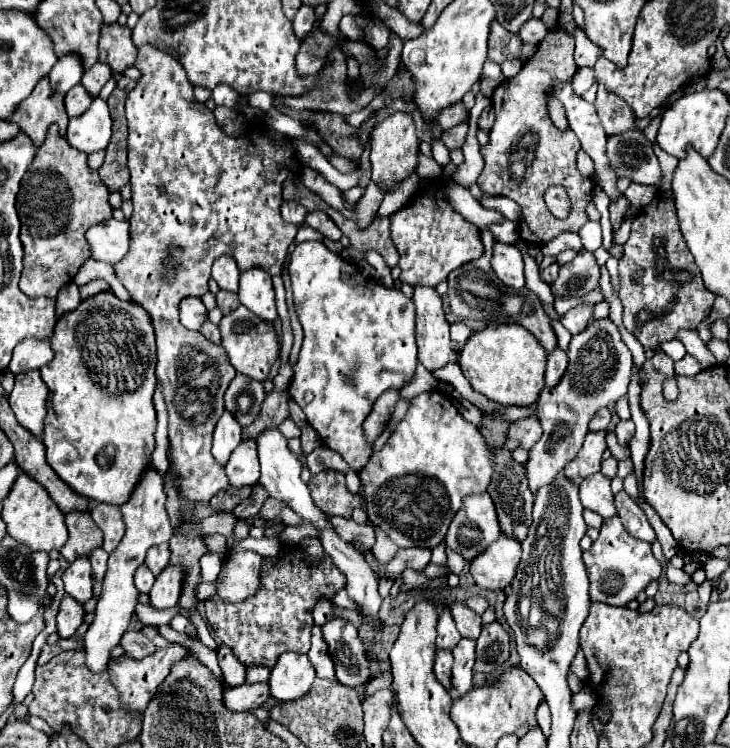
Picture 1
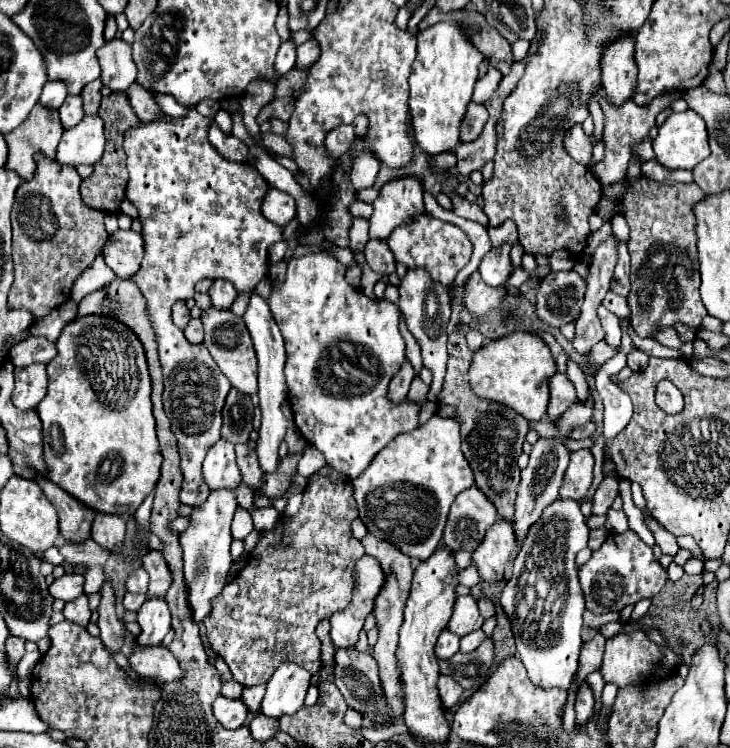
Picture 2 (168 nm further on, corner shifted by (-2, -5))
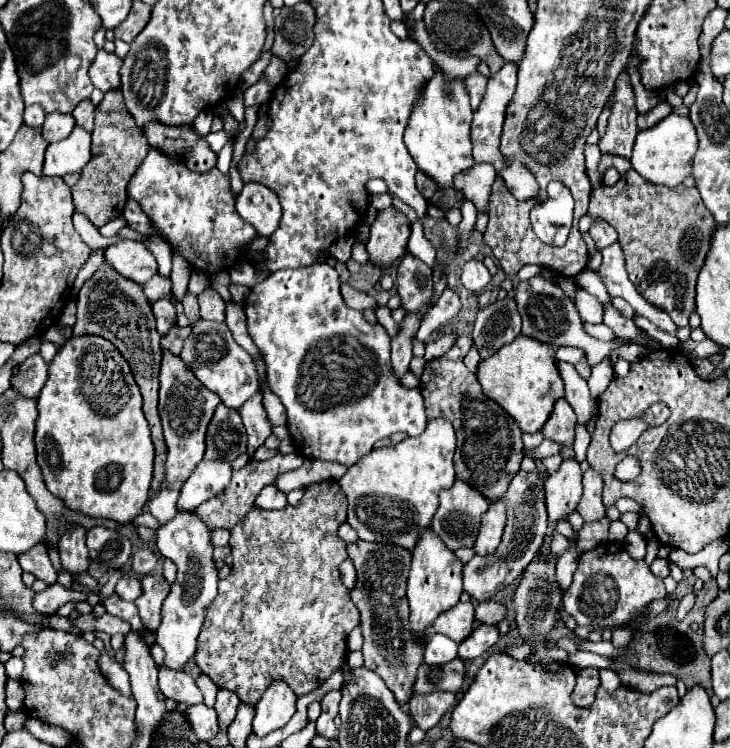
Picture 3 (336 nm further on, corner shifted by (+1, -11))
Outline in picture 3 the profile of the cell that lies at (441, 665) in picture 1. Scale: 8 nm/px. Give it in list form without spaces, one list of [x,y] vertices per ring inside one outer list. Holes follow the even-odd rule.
[[[434,691],[428,695],[414,695],[408,703],[410,715],[414,717],[416,725],[424,731],[438,725],[448,709],[456,705],[456,695],[450,691]]]

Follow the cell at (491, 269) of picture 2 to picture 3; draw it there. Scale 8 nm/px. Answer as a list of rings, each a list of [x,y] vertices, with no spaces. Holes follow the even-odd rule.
[[[468,261],[464,265],[464,271],[462,271],[462,283],[468,291],[472,293],[480,293],[488,287],[488,283],[492,281],[492,273],[486,269],[486,265],[482,261]]]

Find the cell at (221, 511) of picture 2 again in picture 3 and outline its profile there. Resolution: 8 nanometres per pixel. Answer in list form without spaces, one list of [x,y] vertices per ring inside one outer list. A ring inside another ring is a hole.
[[[182,511],[158,529],[156,547],[162,553],[162,557],[172,559],[178,567],[176,581],[172,583],[162,607],[162,623],[156,631],[156,643],[162,645],[166,651],[164,665],[172,669],[182,669],[182,665],[196,653],[196,639],[204,625],[206,609],[218,595],[220,577],[218,567],[212,559],[212,531],[194,511]]]

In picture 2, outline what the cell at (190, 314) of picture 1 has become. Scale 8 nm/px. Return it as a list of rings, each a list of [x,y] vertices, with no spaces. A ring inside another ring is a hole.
[[[177,301],[177,303],[171,307],[171,317],[173,317],[173,323],[175,323],[179,329],[183,329],[183,327],[189,323],[191,315],[189,315],[189,309],[185,307],[185,301]]]

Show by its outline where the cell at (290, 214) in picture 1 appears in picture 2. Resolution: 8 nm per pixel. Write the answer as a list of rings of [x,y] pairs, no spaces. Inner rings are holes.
[[[269,185],[267,197],[263,199],[263,215],[267,217],[267,221],[283,227],[297,215],[295,199],[289,193],[279,191]]]

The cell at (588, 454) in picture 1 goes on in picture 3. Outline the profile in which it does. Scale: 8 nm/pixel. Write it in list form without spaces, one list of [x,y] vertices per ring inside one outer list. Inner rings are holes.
[[[564,459],[560,469],[546,479],[548,519],[558,521],[572,511],[582,497],[582,469],[576,459]]]

